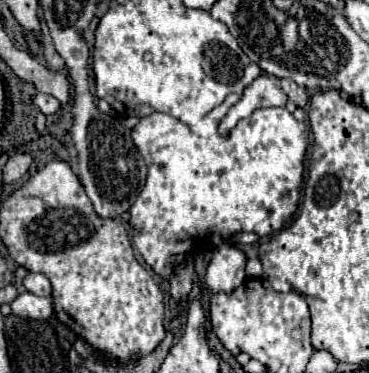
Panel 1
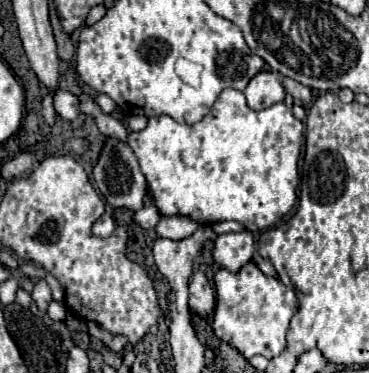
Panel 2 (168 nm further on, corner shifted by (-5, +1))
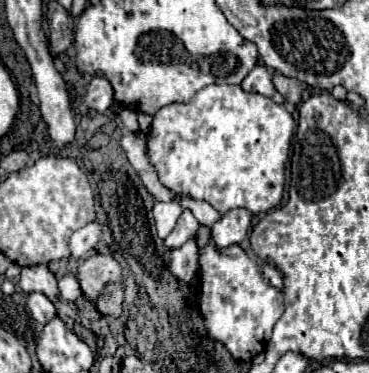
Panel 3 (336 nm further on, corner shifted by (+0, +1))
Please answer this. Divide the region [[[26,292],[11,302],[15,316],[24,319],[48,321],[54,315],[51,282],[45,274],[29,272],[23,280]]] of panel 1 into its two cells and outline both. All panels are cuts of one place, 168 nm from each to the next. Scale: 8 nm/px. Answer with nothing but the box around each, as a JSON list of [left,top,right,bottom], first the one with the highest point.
[[23,272,52,297],[10,291,54,321]]

